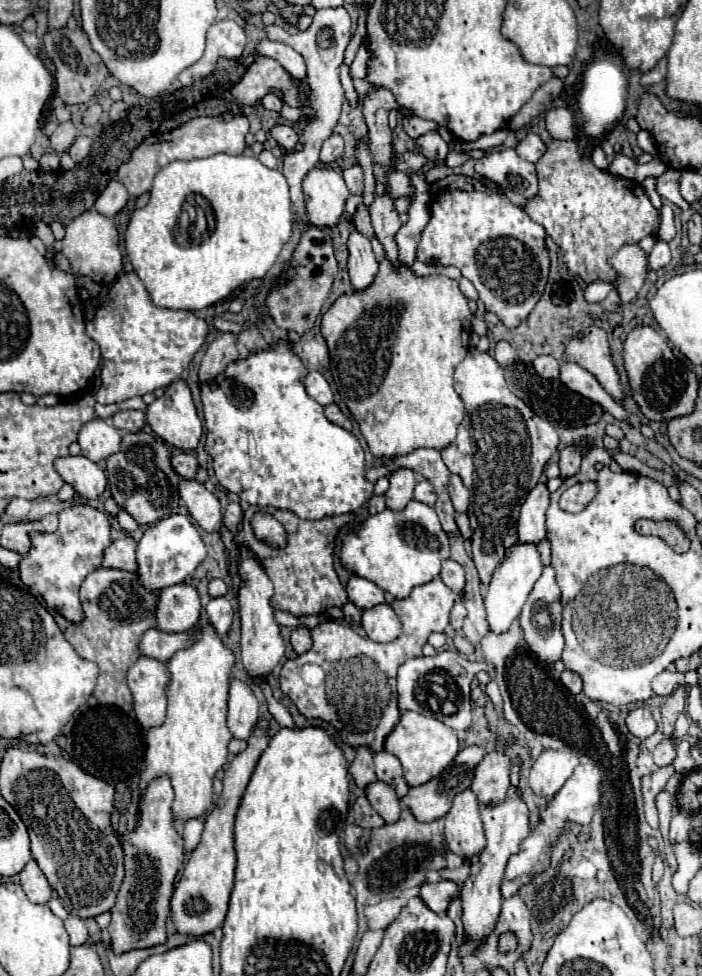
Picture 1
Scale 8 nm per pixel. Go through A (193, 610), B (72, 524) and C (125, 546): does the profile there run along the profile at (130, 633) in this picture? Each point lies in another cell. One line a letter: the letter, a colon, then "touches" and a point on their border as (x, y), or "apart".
A: touches (155, 610)
B: touches (79, 591)
C: touches (118, 568)

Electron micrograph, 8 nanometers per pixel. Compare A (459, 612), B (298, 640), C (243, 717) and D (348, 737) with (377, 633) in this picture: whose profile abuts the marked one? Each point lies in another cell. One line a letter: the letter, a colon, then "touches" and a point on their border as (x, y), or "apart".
A: apart
B: apart
C: apart
D: touches (397, 636)

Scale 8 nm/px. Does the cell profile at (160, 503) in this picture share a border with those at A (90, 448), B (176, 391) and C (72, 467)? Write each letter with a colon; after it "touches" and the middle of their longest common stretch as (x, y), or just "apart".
A: touches (119, 448)
B: touches (159, 437)
C: touches (106, 477)

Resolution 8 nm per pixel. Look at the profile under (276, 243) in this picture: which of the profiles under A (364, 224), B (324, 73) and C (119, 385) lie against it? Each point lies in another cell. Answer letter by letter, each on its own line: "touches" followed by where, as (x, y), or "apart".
A: apart
B: touches (289, 194)
C: touches (157, 304)

